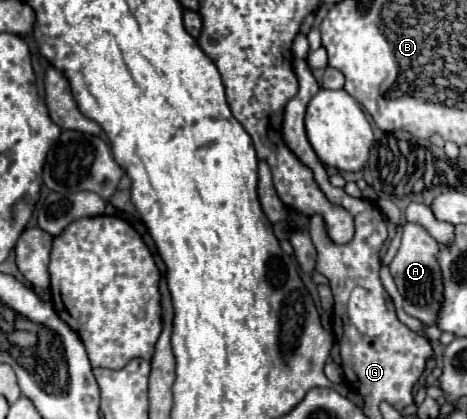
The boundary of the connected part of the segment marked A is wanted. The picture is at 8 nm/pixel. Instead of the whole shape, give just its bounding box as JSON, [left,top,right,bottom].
[390,223,442,325]

